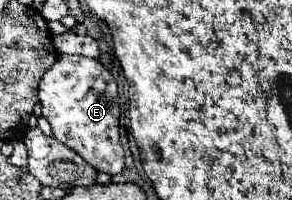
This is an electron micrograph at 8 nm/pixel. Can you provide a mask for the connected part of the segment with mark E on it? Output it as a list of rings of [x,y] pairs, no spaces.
[[[60,54],[54,66],[40,80],[38,96],[42,102],[42,116],[50,122],[54,138],[78,150],[78,154],[82,154],[82,158],[98,172],[122,172],[124,150],[118,132],[120,106],[116,80],[96,58]]]

